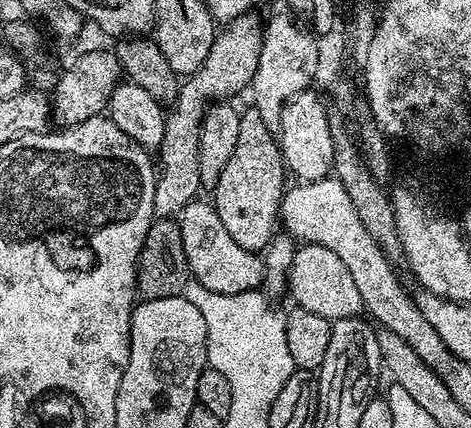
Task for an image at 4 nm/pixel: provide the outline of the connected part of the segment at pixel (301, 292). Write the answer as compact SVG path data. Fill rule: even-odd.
M302 244L295 249L287 276L287 289L297 307L328 318L331 322L359 317L365 311L362 295L348 266L332 250L319 244Z

